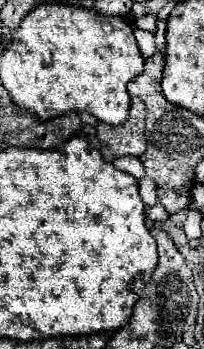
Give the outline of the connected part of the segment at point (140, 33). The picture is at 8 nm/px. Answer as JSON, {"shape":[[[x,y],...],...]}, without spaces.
{"shape":[[[133,28],[133,34],[137,38],[137,44],[139,44],[139,50],[143,56],[153,56],[157,52],[155,48],[155,38],[151,32],[147,30],[141,30],[141,28]]]}

